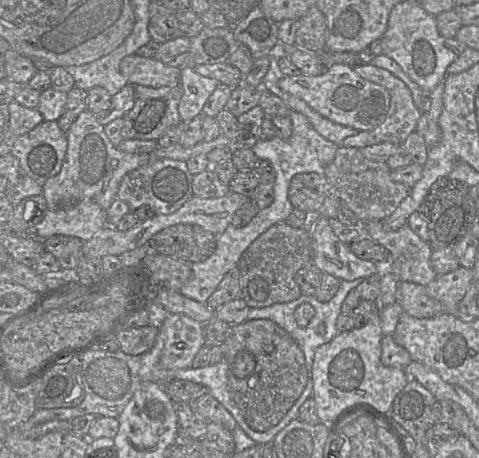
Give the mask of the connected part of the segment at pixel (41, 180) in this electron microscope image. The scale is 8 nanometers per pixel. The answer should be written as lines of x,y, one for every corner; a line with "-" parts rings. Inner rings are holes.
43,120
29,132
10,138
10,143
11,154
18,159
23,175
30,177
42,187
49,178
60,172
67,152
67,136
57,121

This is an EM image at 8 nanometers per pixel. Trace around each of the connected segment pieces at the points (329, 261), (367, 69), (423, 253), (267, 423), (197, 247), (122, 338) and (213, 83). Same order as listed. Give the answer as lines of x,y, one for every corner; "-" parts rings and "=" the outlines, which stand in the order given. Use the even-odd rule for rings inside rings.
320,216
311,232
311,261
321,271
340,281
366,278
377,272
375,263
358,258
331,229
328,218
=
362,64
354,68
354,70
363,79
383,86
388,91
390,95
389,110
385,120
376,128
361,131
354,136
348,136
342,141
341,145
347,148
364,148
383,142
390,142
394,145
402,145
407,137
416,130
417,122
421,116
421,112
416,108
413,102
411,91
403,81
386,69
376,67
371,64
=
381,221
360,222
363,235
384,246
390,253
390,259
405,257
399,281
426,286
437,277
430,262
431,246
415,234
407,224
394,231
387,231
=
267,319
231,325
224,344
232,399
251,429
257,432
271,429
286,416
307,384
308,372
302,349
288,332
=
175,224
154,234
145,244
147,255
166,255
191,264
207,259
216,248
216,236
193,224
=
152,322
142,327
119,330
115,336
120,345
120,350
128,355
135,356
152,349
159,331
157,322
=
193,67
180,70
180,86
182,97
178,105
181,122
189,122
202,114
203,107
220,84
216,79
198,74

